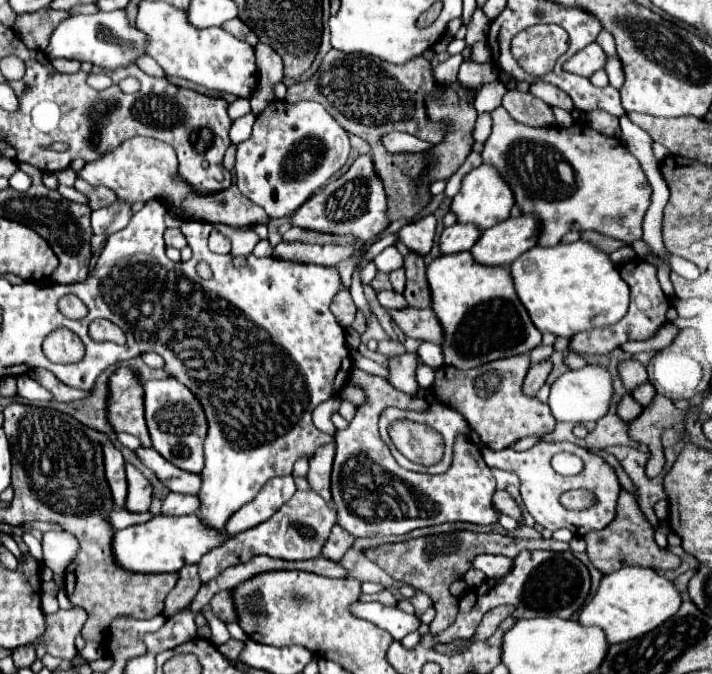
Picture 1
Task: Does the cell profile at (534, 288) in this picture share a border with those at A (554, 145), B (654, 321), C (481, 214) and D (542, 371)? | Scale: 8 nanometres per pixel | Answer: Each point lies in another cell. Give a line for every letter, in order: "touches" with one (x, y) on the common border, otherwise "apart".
A: touches (547, 246)
B: touches (617, 320)
C: apart
D: apart

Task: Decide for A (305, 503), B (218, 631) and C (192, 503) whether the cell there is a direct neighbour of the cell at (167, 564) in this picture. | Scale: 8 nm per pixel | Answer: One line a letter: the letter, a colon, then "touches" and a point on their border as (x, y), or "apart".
A: touches (211, 548)
B: apart
C: touches (178, 515)

